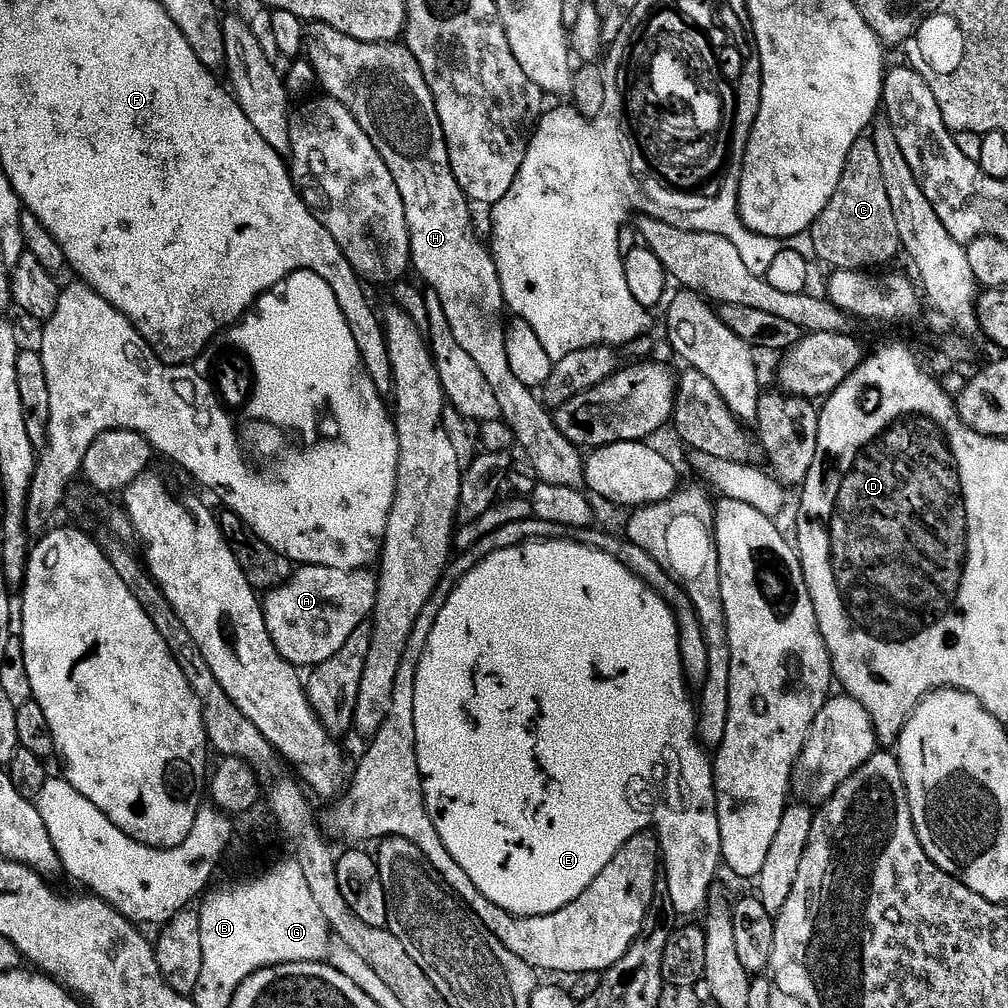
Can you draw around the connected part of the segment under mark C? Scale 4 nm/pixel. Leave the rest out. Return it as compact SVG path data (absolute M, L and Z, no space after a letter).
M865 134L850 146L838 190L834 198L822 210L811 226L816 259L820 264L829 264L829 269L842 272L876 270L879 264L888 264L896 255L901 255L898 222L894 222L894 210L890 210L890 197L886 194L886 182L882 179L885 161L880 161L880 152Z

